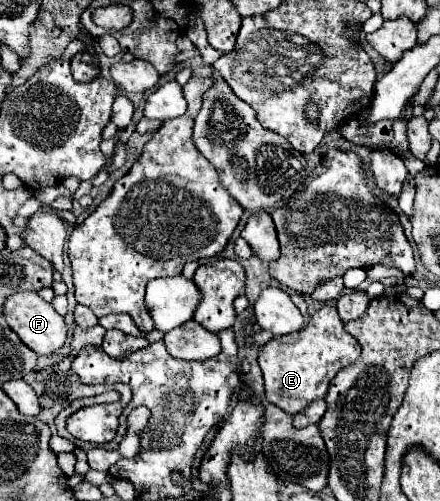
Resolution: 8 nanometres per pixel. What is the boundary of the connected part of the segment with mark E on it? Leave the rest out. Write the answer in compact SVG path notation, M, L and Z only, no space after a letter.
M323 305L313 317L311 321L303 327L303 331L297 333L295 341L287 343L287 337L273 337L269 343L265 343L261 347L259 353L259 367L263 371L263 379L265 379L265 399L277 407L281 407L285 413L289 415L297 415L301 411L305 411L311 401L315 399L323 399L329 391L329 383L331 379L347 365L355 363L361 355L361 345L345 331L343 321L337 313L337 307L333 305Z

